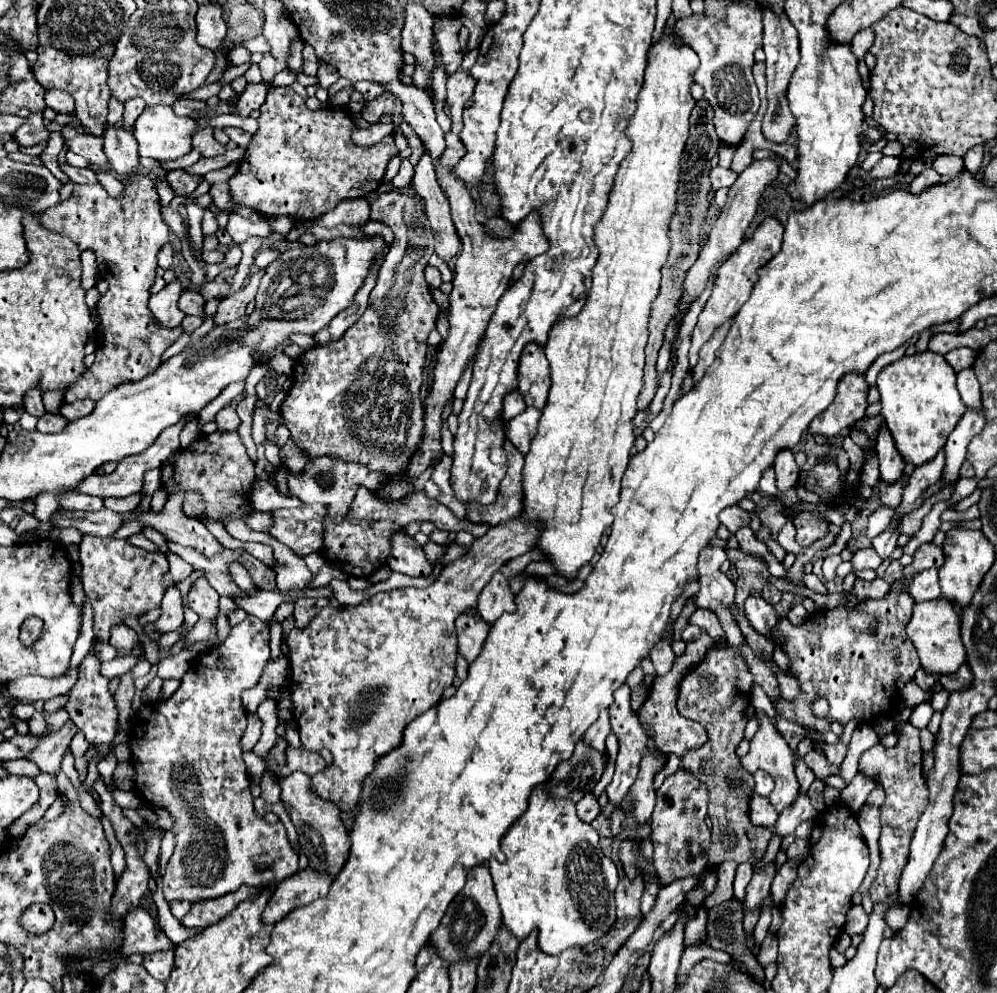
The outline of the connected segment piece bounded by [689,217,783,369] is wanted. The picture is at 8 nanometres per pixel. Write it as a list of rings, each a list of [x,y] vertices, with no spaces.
[[[767,217],[761,227],[755,231],[755,235],[747,241],[741,243],[741,247],[721,265],[719,269],[719,277],[717,277],[717,283],[715,283],[715,289],[713,289],[713,295],[711,299],[707,301],[703,313],[699,315],[699,321],[697,321],[697,327],[693,331],[693,341],[691,341],[691,349],[689,349],[689,365],[691,369],[697,365],[697,359],[699,359],[699,349],[711,339],[713,331],[725,323],[727,319],[731,319],[739,309],[741,305],[749,299],[755,283],[757,283],[757,271],[771,259],[777,255],[777,251],[781,249],[781,243],[783,243],[783,225],[773,219],[773,217]]]

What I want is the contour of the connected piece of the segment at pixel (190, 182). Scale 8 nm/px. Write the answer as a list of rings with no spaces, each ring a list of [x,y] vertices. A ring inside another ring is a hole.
[[[177,169],[177,171],[169,171],[165,175],[165,179],[171,185],[171,189],[175,191],[175,195],[183,197],[183,195],[191,195],[197,189],[197,185],[201,183],[203,177],[193,177],[193,175],[187,175],[185,171]]]

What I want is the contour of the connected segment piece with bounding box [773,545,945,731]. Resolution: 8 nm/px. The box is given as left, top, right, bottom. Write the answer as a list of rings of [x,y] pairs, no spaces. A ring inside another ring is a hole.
[[[921,545],[913,555],[913,563],[905,567],[905,577],[893,585],[891,593],[885,599],[861,601],[855,609],[821,609],[803,625],[793,625],[789,619],[779,619],[773,637],[785,637],[781,649],[791,659],[789,671],[801,683],[799,697],[793,703],[779,699],[779,717],[789,719],[801,727],[813,727],[815,731],[829,731],[829,725],[833,721],[845,725],[855,717],[861,723],[875,723],[881,717],[893,717],[901,709],[901,697],[895,681],[909,681],[919,669],[917,651],[905,635],[907,621],[911,619],[913,599],[903,591],[903,587],[911,575],[929,567],[939,569],[943,561],[945,557],[941,547]],[[873,619],[877,621],[875,631],[871,631]],[[817,697],[825,697],[829,701],[827,717],[813,715],[811,705]]]

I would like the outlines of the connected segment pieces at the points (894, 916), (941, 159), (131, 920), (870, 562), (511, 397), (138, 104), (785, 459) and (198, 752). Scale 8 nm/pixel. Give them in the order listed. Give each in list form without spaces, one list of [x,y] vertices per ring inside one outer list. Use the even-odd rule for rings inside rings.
[[[909,905],[901,907],[889,907],[889,913],[885,913],[885,923],[889,923],[889,929],[899,931],[909,919]]]
[[[939,155],[933,161],[933,169],[937,173],[941,173],[945,179],[953,179],[953,175],[963,171],[963,159],[955,157],[955,155]]]
[[[141,907],[131,909],[131,913],[125,917],[121,953],[127,957],[133,953],[147,955],[163,949],[173,949],[173,943],[165,937],[163,931],[157,933],[153,917]]]
[[[872,545],[868,548],[856,551],[851,559],[855,570],[864,570],[868,568],[876,570],[882,562],[883,560],[877,555]]]
[[[515,389],[515,391],[511,391],[511,393],[505,397],[505,401],[503,401],[503,419],[507,421],[507,419],[517,417],[517,415],[521,413],[521,409],[525,409],[525,403],[523,403],[519,391]]]
[[[127,99],[125,101],[125,113],[123,113],[123,127],[131,129],[133,121],[137,119],[137,115],[141,115],[141,111],[147,107],[147,103],[143,99]]]
[[[781,451],[781,455],[777,455],[777,459],[773,463],[773,469],[777,473],[777,489],[779,491],[787,491],[787,489],[797,487],[799,467],[797,467],[791,451]]]
[[[249,615],[243,623],[239,623],[239,627],[233,627],[227,641],[197,655],[195,661],[191,663],[191,669],[183,675],[181,679],[181,687],[169,697],[169,699],[157,699],[149,705],[143,705],[135,717],[133,717],[133,733],[131,733],[131,751],[133,751],[133,765],[135,765],[135,771],[137,771],[137,779],[135,779],[135,791],[151,805],[155,807],[161,807],[165,811],[169,811],[169,815],[175,819],[171,831],[175,833],[175,851],[169,859],[169,865],[165,869],[165,877],[163,877],[163,893],[165,893],[165,899],[167,901],[173,901],[173,899],[179,899],[179,901],[203,901],[203,899],[215,899],[219,895],[227,895],[227,893],[233,893],[237,891],[237,887],[241,885],[251,885],[251,887],[261,887],[261,885],[269,885],[269,883],[279,883],[283,879],[287,879],[289,875],[295,875],[297,873],[297,863],[299,863],[299,857],[293,853],[291,845],[289,845],[289,839],[287,839],[287,831],[283,827],[281,821],[277,823],[267,823],[265,819],[257,817],[255,811],[253,811],[253,797],[251,797],[251,791],[249,791],[249,775],[247,775],[247,769],[245,769],[245,763],[243,763],[243,751],[241,751],[241,737],[243,737],[243,731],[247,727],[247,713],[243,709],[243,703],[241,703],[241,693],[245,689],[251,689],[257,685],[265,665],[269,661],[269,625],[263,623],[261,619]],[[259,863],[265,863],[267,869],[259,871],[257,865]]]

